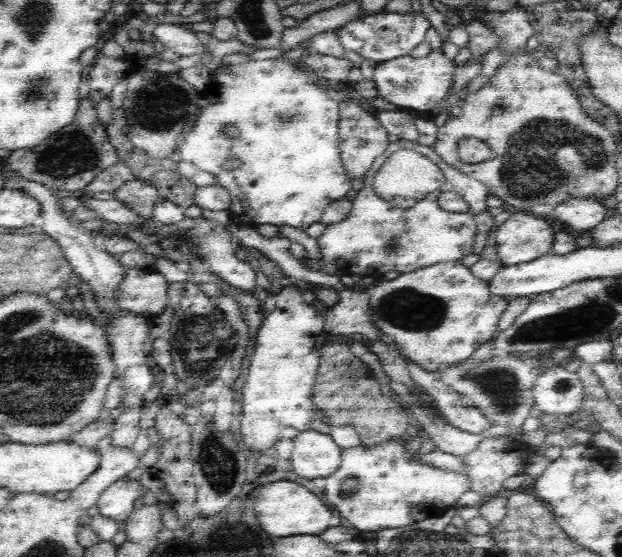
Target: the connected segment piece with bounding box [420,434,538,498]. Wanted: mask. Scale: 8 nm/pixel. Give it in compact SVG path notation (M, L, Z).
M519 434L516 436L490 436L482 438L478 442L478 447L473 450L467 459L459 462L457 458L447 456L446 453L434 449L433 451L421 456L420 461L425 465L430 465L435 469L453 470L454 472L466 473L471 480L471 490L477 492L482 497L494 496L502 488L502 482L510 476L516 476L524 472L525 468L531 463L531 460L538 454L534 447L529 446Z

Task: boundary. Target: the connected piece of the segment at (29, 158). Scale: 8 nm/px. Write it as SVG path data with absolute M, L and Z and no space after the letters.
M88 98L80 102L75 119L68 125L41 142L38 148L13 151L6 160L8 172L20 174L23 179L34 181L55 191L76 191L85 189L102 170L120 162L116 149L108 141L106 128L96 117L96 109Z

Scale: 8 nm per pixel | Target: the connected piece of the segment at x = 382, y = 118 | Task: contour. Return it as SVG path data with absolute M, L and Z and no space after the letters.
M407 110L379 111L376 117L388 134L393 134L399 139L427 146L428 137L420 135L416 125L414 125L415 113Z

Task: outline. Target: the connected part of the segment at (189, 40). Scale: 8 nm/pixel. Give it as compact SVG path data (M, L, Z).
M159 24L153 31L153 35L162 42L166 49L176 52L180 57L192 56L202 46L196 33L186 31L180 25Z

